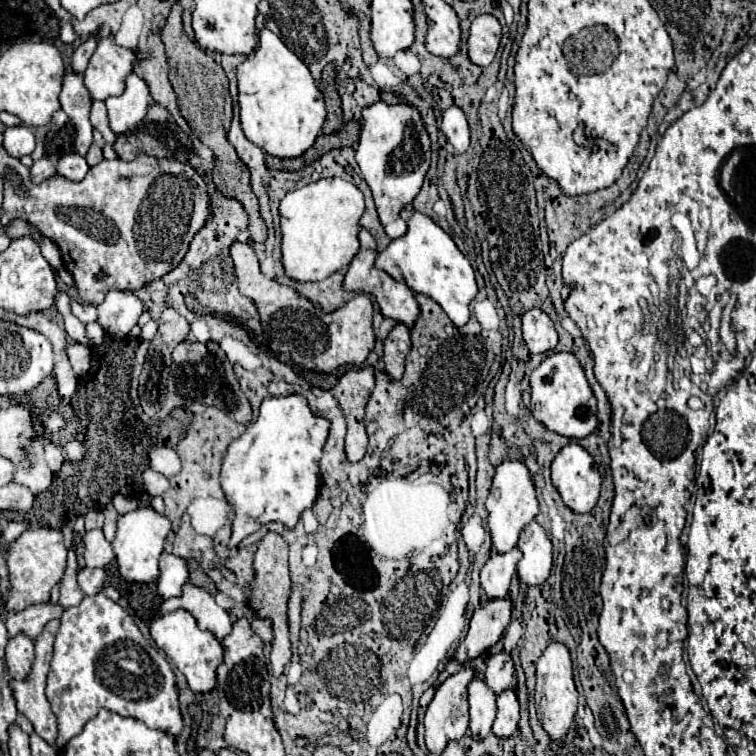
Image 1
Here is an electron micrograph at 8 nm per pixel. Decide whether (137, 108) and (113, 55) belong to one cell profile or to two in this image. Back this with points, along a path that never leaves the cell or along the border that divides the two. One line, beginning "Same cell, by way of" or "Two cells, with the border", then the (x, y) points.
Two cells, with the border (104, 101), (111, 96), (121, 96), (126, 88), (125, 80), (134, 71)

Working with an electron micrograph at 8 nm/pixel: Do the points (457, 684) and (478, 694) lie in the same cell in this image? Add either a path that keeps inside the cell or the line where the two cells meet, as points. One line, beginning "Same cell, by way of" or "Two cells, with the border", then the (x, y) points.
Two cells, with the border (469, 731), (468, 727), (470, 714), (468, 703), (468, 685), (471, 683), (471, 680), (473, 680), (473, 678), (475, 677)

